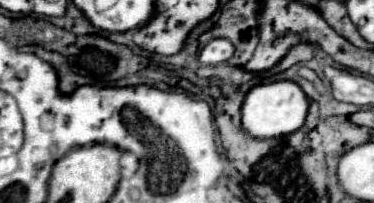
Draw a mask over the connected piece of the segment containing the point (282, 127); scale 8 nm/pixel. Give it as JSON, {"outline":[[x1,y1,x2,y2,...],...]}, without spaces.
{"outline":[[274,81,274,83,262,83,248,91,244,105,242,105,242,125,248,131,248,135,256,139,268,139,274,135,290,135,298,131,304,125,308,111,308,97,300,89,296,81]]}

